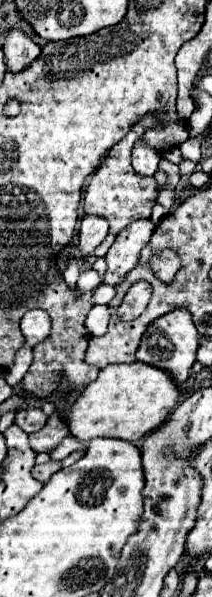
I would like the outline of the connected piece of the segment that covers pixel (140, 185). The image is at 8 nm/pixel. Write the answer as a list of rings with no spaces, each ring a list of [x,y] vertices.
[[[159,112],[157,114],[146,113],[130,131],[128,135],[116,143],[116,147],[112,147],[112,151],[108,151],[108,155],[104,157],[104,163],[100,165],[100,169],[96,169],[96,173],[92,175],[88,187],[86,187],[86,197],[84,197],[84,213],[86,215],[100,215],[110,223],[110,231],[108,237],[96,247],[94,255],[104,257],[106,251],[110,249],[110,245],[114,243],[116,235],[126,229],[130,223],[142,219],[142,217],[150,217],[152,205],[158,197],[156,193],[156,181],[154,179],[140,179],[140,175],[136,175],[132,171],[130,165],[130,157],[132,157],[132,147],[134,143],[148,131],[154,127],[162,128],[166,123],[166,114]]]

